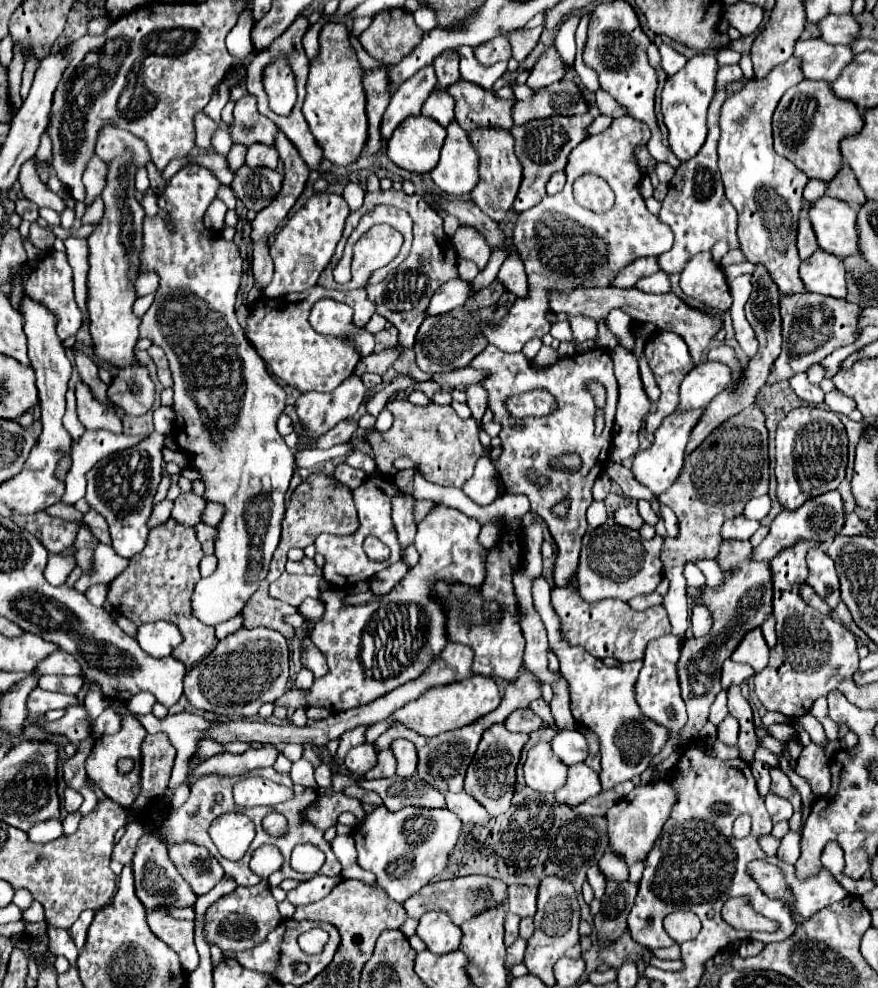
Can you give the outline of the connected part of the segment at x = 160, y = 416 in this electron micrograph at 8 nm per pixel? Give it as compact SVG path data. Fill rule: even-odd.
M159 407L155 413L155 431L169 433L173 429L173 411L169 407Z

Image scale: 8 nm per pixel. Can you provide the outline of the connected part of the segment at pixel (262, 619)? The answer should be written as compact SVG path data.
M263 581L259 591L249 599L249 603L243 609L243 617L245 617L243 627L247 627L247 629L267 627L267 629L275 629L283 637L291 639L295 635L295 629L285 621L285 617L295 611L297 609L291 607L289 603L273 599L269 595L269 583Z

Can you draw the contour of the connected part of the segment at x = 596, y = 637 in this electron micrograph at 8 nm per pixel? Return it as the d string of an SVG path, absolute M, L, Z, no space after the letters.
M569 587L553 589L551 603L555 607L555 613L561 619L563 635L567 637L567 641L571 645L583 645L593 657L599 659L615 657L621 663L643 659L647 643L671 631L667 611L663 605L649 607L647 611L633 611L621 599L603 599L597 603L587 603L585 599L581 599L577 591Z

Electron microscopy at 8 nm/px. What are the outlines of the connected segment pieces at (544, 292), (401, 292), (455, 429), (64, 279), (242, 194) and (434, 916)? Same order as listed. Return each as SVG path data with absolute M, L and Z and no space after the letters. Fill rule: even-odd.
M633 117L615 119L607 131L587 137L569 155L565 167L565 189L553 197L545 197L539 205L519 215L513 225L513 245L525 265L529 293L526 298L517 297L501 325L489 327L483 323L483 333L489 343L503 351L521 351L529 339L543 337L551 329L551 323L545 319L549 313L548 292L551 289L569 291L573 287L607 287L615 273L633 259L669 251L673 245L673 233L659 221L659 217L647 211L639 193L641 171L635 163L633 149L645 145L649 135L649 127ZM587 171L601 173L615 193L615 205L601 215L583 209L573 199L571 185Z
M379 191L379 193L365 193L365 203L359 211L351 211L345 223L345 231L343 237L337 245L337 251L333 255L333 263L339 263L341 255L343 255L343 247L345 241L349 239L351 231L357 227L359 219L363 217L363 213L367 213L369 209L373 209L375 205L395 205L399 209L405 209L411 217L413 217L413 247L409 257L397 267L393 269L381 283L377 283L375 287L367 287L367 295L369 301L375 303L377 313L381 317L385 317L389 323L393 323L399 329L399 343L403 347L413 347L415 341L415 333L421 325L421 321L425 319L425 309L429 305L431 295L449 279L457 279L457 253L451 245L451 239L443 233L443 219L441 215L429 207L429 203L419 197L419 195L405 195L403 191Z
M395 399L385 407L393 415L391 429L385 433L377 433L373 429L365 435L377 457L377 469L381 475L395 475L393 461L397 457L409 457L415 464L415 471L431 483L463 487L463 483L471 479L475 461L485 453L485 447L479 441L479 427L473 417L459 419L451 405L443 407L431 403L427 407L415 407L407 399Z
M49 251L51 255L43 255L37 263L37 269L31 271L31 275L25 281L25 293L33 299L43 303L55 317L57 317L57 335L61 341L65 341L69 335L75 335L77 329L81 327L83 315L81 309L75 303L73 295L73 273L71 265L67 261L67 255L61 251Z
M243 165L235 171L231 189L247 209L261 211L277 197L281 183L283 175L277 169Z
M429 911L419 919L417 935L435 955L445 955L461 947L461 929L445 915L445 911Z

